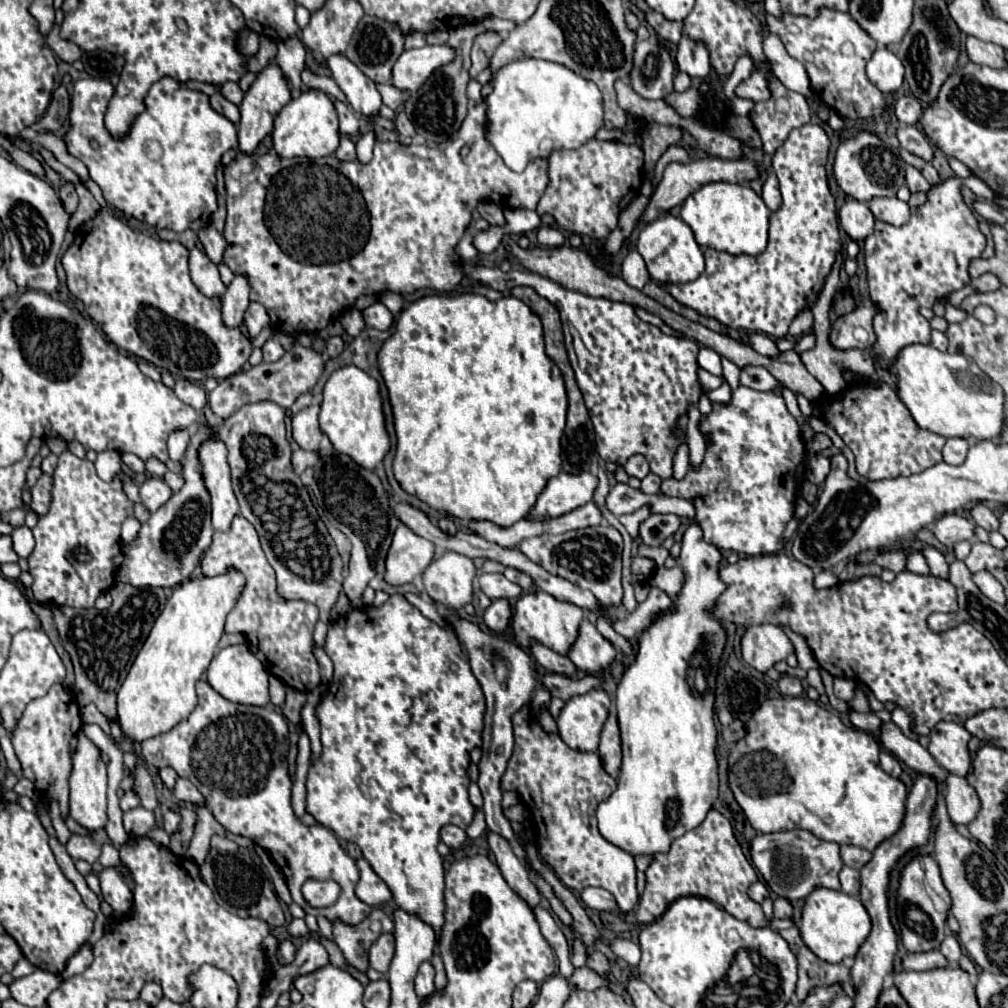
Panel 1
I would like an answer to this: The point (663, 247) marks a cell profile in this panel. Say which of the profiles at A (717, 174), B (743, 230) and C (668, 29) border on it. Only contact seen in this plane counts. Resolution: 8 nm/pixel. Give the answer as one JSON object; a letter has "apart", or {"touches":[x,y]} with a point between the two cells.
{"A":{"touches":[656,218]},"B":{"touches":[691,230]},"C":"apart"}

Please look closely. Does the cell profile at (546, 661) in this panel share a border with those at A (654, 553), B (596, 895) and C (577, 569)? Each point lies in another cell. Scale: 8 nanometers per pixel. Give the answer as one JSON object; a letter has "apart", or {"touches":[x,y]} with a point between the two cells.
{"A":"apart","B":"apart","C":"apart"}

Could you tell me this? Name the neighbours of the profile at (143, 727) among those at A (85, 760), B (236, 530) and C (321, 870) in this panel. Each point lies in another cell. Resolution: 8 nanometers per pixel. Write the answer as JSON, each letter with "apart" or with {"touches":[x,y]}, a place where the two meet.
{"A":"apart","B":{"touches":[239,593]},"C":{"touches":[184,718]}}

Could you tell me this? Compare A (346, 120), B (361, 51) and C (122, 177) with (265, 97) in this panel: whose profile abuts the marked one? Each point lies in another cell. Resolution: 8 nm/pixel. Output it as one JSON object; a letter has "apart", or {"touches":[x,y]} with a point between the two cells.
{"A":"apart","B":"apart","C":{"touches":[236,135]}}

